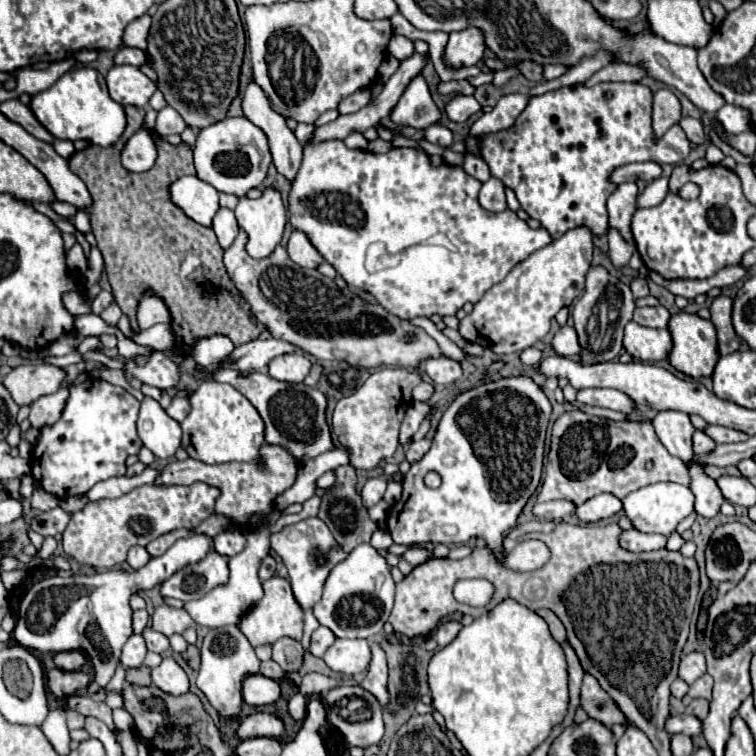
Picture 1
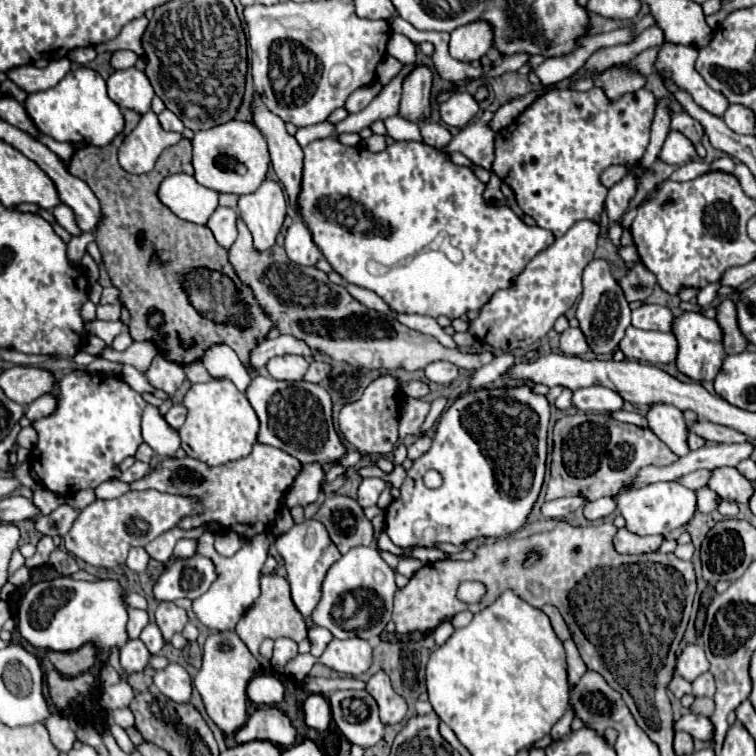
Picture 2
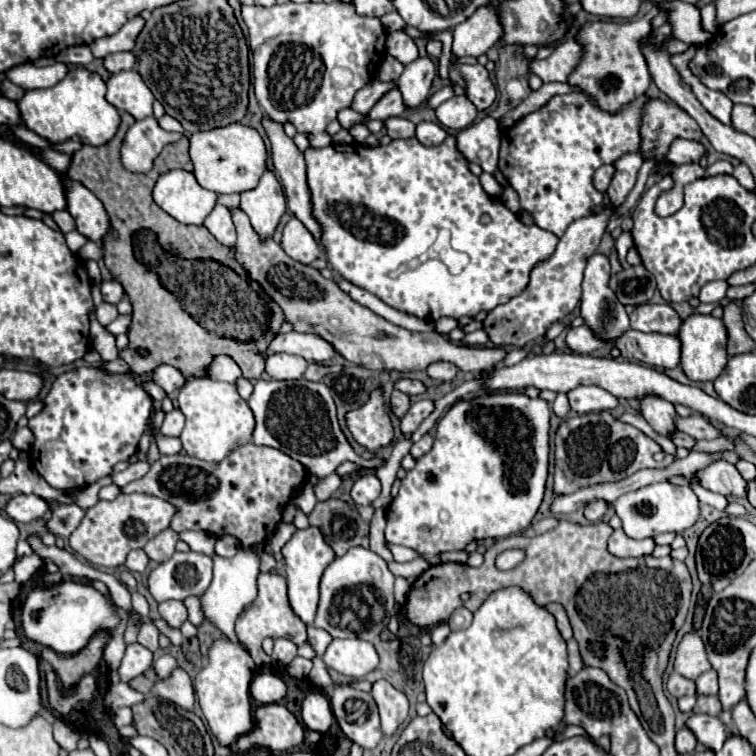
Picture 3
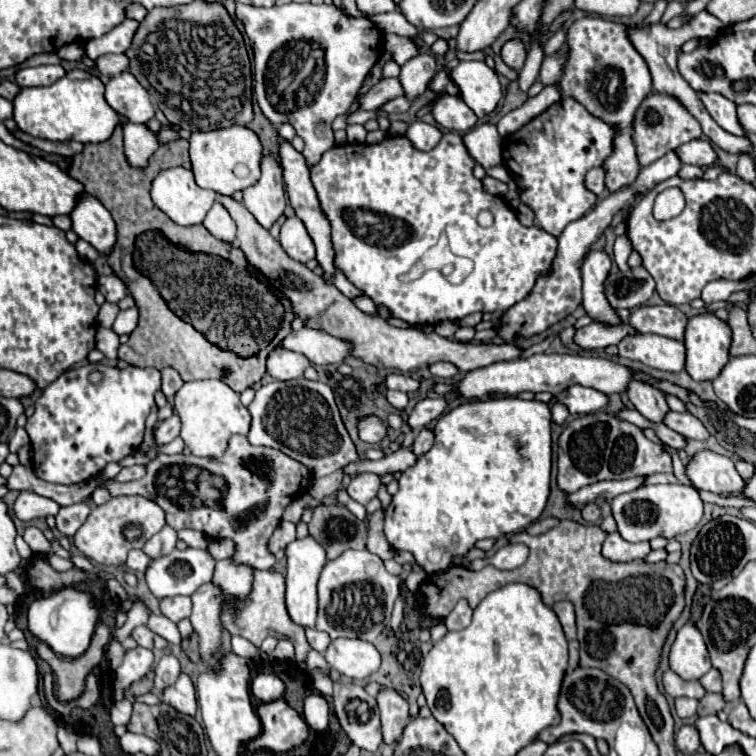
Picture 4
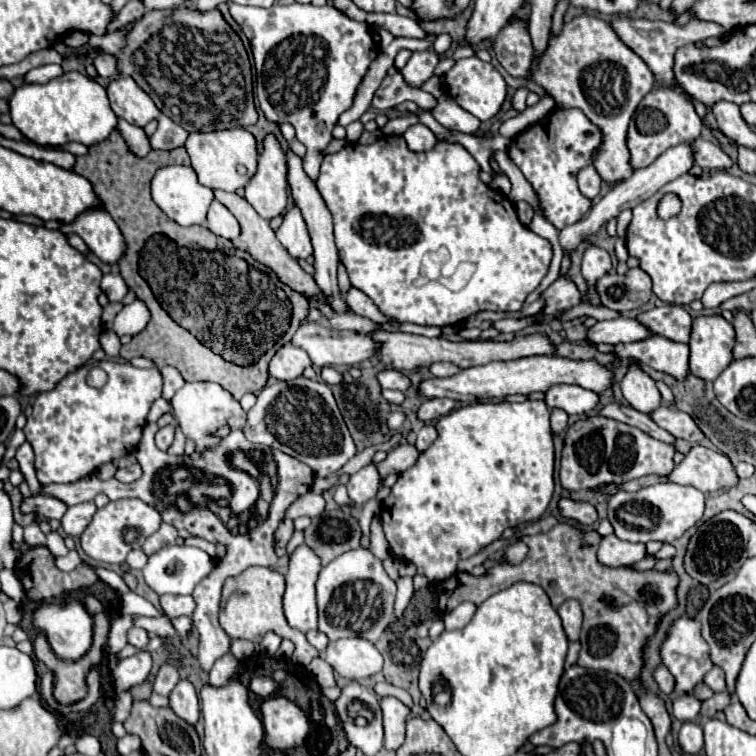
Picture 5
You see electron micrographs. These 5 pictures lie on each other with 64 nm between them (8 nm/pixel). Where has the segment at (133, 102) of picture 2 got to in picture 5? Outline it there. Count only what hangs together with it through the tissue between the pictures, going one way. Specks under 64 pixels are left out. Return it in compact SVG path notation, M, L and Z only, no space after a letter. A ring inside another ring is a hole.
M130 76L114 78L106 92L114 114L134 126L146 126L160 114L152 98Z

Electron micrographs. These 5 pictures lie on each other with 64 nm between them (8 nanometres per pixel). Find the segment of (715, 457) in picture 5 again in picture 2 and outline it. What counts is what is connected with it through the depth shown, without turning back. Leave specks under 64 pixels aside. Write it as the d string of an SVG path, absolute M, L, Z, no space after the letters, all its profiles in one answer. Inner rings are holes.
M716 468L708 486L724 500L732 500L736 504L748 504L754 494L752 482L748 482L736 468Z

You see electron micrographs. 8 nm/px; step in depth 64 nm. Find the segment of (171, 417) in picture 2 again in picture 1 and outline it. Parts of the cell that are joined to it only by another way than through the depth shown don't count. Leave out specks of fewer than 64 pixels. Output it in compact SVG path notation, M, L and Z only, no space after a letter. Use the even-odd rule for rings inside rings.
M178 390L178 392L172 396L172 402L170 402L170 406L168 406L166 412L168 412L174 420L182 422L182 420L188 416L188 412L190 412L190 392L188 392L188 390Z

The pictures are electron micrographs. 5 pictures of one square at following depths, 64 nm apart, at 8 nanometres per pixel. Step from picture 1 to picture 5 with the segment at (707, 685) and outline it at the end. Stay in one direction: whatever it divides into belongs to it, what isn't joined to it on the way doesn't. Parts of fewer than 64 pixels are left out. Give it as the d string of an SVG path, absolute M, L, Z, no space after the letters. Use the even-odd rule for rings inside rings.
M712 668L706 676L704 676L704 684L708 684L714 692L724 692L726 690L726 682L724 682L724 670L722 668Z

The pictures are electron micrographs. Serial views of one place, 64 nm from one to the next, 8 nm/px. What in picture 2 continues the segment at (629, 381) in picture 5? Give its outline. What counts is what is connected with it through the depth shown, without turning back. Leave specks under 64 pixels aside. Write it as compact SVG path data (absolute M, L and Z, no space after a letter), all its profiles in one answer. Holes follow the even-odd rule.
M654 404L648 410L646 420L648 420L648 428L678 457L686 456L690 452L686 442L690 430L682 410L672 408L668 404Z

